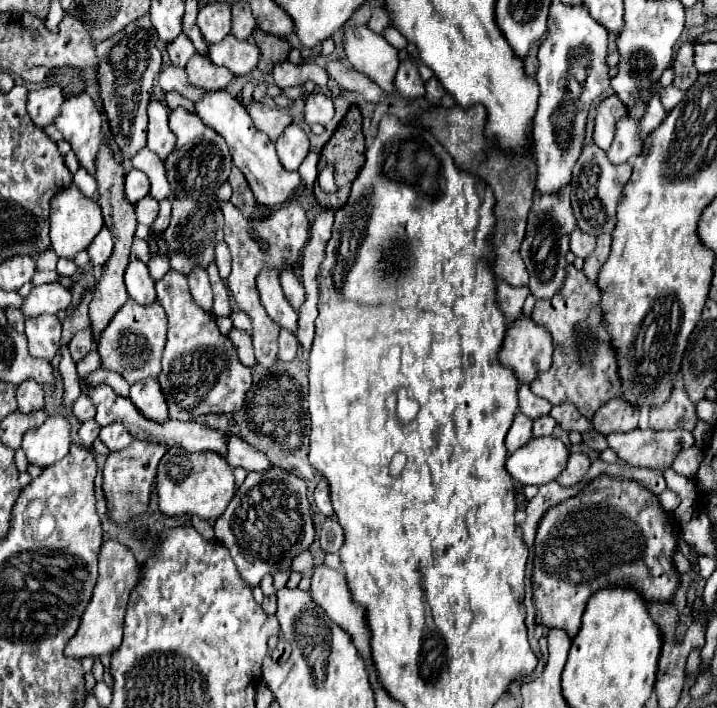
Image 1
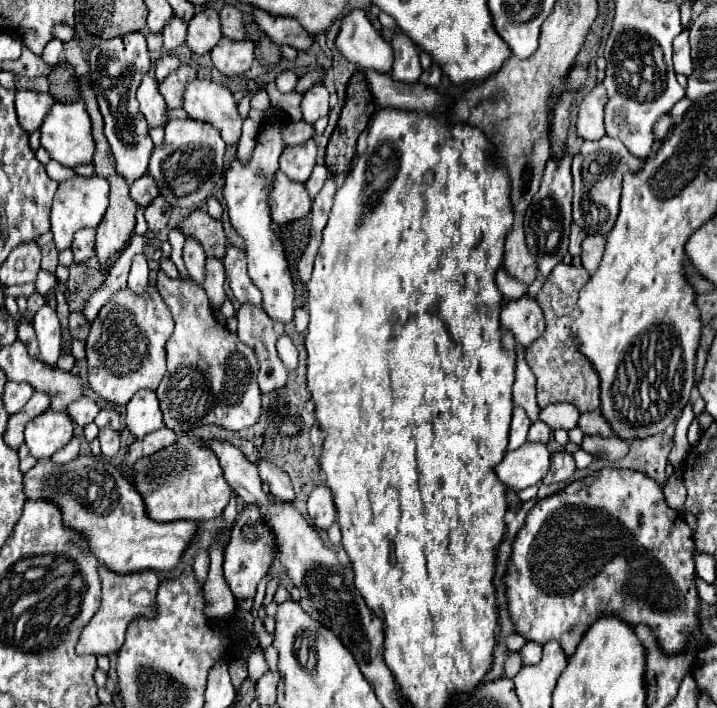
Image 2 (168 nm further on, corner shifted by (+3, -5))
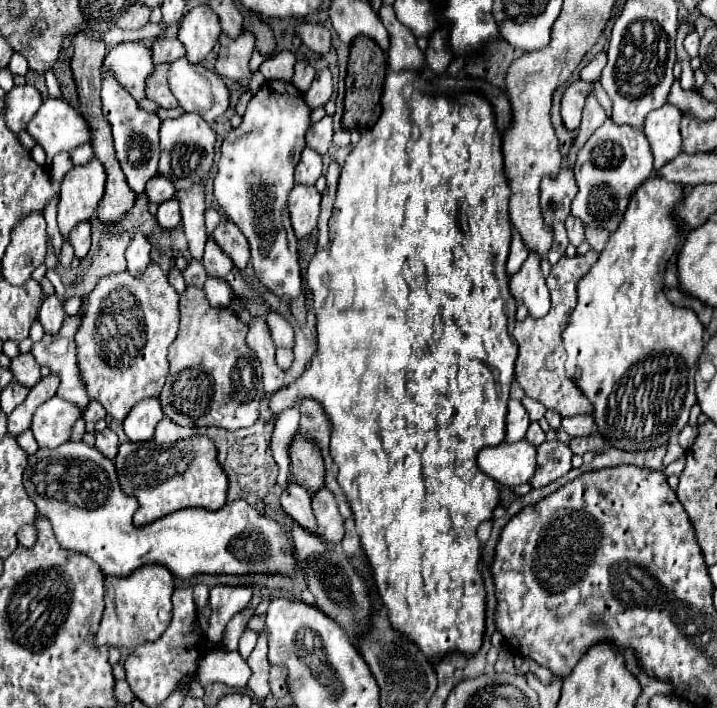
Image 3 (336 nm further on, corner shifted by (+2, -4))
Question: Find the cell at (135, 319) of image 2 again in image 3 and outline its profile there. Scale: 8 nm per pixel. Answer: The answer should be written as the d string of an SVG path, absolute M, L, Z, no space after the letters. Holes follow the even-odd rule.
M152 263L142 277L132 277L128 271L110 275L102 279L94 291L88 295L88 301L82 307L84 317L76 333L78 343L78 367L86 383L88 397L100 401L106 413L114 419L124 419L128 411L146 397L158 397L168 375L166 351L168 345L176 339L180 311L178 311L178 293L170 287L162 269Z

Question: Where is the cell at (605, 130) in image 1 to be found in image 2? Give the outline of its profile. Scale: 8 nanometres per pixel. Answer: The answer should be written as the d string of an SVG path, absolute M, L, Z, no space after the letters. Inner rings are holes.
M597 84L579 104L577 110L577 134L585 140L597 140L597 136L605 134L603 126L603 110L605 110L607 92L603 84Z

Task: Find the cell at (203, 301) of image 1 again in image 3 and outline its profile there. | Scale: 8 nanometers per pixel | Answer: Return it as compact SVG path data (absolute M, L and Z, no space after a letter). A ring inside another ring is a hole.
M192 187L190 191L176 195L182 211L182 229L188 241L188 251L192 259L200 261L204 255L204 245L208 241L208 233L204 227L204 187Z

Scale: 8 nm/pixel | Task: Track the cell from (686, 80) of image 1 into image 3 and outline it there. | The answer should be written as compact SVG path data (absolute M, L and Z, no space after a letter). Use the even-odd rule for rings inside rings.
M688 33L684 39L684 49L690 57L698 55L698 43L700 43L700 35L698 33Z

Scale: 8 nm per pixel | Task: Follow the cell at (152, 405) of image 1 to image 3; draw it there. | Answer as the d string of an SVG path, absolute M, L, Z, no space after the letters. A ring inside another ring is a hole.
M142 399L142 403L136 403L130 415L124 419L124 433L132 441L150 441L160 419L162 409L158 399Z

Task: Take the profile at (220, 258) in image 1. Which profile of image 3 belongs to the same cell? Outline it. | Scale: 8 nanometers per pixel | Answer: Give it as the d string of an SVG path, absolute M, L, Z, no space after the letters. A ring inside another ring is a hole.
M266 307L266 323L272 331L272 339L278 347L292 347L294 345L294 331L292 327L278 315L274 313L270 307Z

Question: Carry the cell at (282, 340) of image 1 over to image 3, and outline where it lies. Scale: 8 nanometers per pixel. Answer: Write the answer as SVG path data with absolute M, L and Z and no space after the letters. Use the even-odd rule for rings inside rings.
M278 347L276 349L276 363L278 363L280 369L288 369L292 365L292 359L294 359L292 349L288 349L288 347Z

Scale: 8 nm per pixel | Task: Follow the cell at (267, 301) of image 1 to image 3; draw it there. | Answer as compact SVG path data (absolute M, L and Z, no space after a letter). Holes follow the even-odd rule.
M264 83L248 103L242 125L226 135L218 175L214 179L216 201L248 239L256 277L268 291L290 301L300 295L302 277L286 199L294 185L292 173L306 145L304 135L308 127L310 109L292 83Z

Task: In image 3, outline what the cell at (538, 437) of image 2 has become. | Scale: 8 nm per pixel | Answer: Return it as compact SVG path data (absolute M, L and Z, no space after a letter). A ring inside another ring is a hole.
M530 423L528 433L526 433L526 441L532 443L534 447L540 447L540 445L546 441L546 435L544 435L544 431L540 429L538 423Z

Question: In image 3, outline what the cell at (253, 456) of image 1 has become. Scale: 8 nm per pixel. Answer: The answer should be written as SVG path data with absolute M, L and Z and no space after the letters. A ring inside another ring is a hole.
M290 483L280 495L280 505L300 527L316 533L316 519L310 509L310 493L302 485Z

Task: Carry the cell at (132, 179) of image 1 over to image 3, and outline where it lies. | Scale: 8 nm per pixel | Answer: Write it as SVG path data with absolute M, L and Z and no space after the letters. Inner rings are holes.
M156 175L154 179L150 179L150 183L146 183L146 197L152 203L164 203L172 199L174 193L176 193L174 185L162 175Z

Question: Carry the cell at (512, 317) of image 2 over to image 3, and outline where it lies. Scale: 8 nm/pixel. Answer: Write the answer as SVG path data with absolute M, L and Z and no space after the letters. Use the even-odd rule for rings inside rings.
M528 255L520 271L510 277L510 293L518 303L526 305L530 317L542 319L548 313L550 295L540 271L540 259L536 255Z

